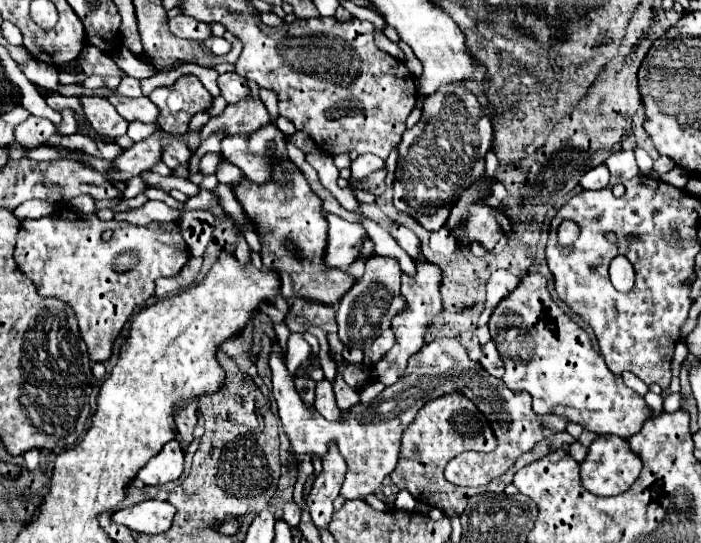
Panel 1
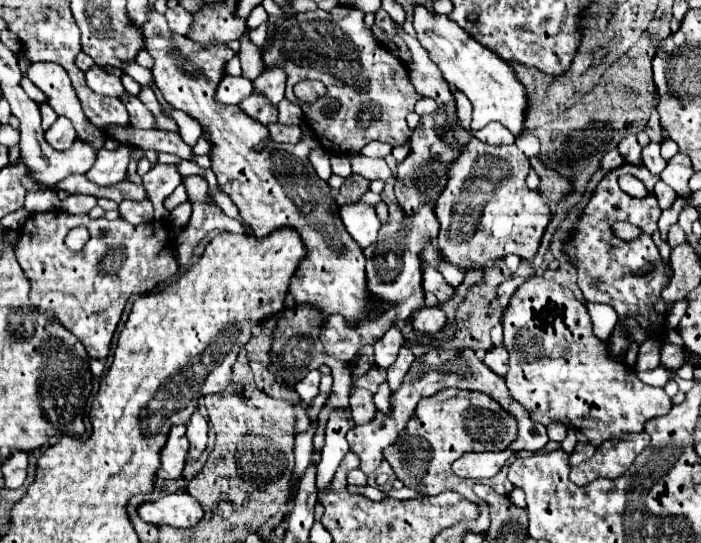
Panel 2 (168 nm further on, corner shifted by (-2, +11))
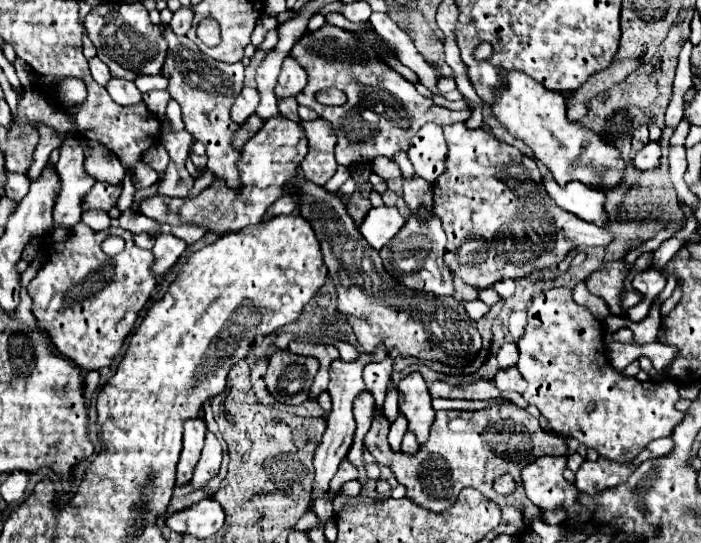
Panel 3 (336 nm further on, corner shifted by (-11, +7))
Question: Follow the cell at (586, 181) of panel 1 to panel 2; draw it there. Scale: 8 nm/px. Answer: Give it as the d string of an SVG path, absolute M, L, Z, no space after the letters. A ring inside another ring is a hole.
M610 150L610 152L602 158L602 168L604 168L604 170L614 170L614 168L618 168L618 166L622 166L622 164L624 164L624 158L620 156L618 150Z

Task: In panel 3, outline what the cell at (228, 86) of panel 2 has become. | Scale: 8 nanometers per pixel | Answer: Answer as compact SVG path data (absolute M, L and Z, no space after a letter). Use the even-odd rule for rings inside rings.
M243 86L241 94L237 96L233 108L231 108L231 118L237 124L243 124L247 120L247 116L251 116L255 112L255 108L259 106L259 92L255 88Z

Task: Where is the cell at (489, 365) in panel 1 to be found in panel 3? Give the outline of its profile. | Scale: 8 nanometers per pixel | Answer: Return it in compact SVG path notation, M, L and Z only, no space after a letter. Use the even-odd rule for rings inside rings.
M509 366L509 368L501 368L497 374L495 374L495 384L499 390L507 390L507 392L519 392L523 394L525 388L527 388L527 382L525 378L517 372L517 366Z

